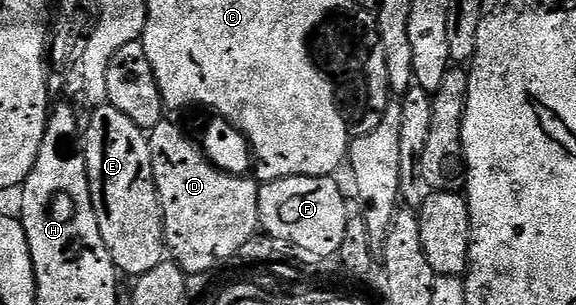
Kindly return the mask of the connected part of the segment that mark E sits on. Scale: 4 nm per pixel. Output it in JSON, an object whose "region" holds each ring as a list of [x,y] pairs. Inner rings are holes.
{"region":[[[99,105],[94,108],[95,111],[91,115],[91,120],[86,120],[85,135],[87,131],[87,140],[84,138],[81,143],[83,156],[87,158],[87,176],[91,182],[91,196],[93,197],[93,205],[97,213],[97,225],[101,229],[101,237],[105,241],[105,245],[109,249],[109,253],[113,257],[116,268],[124,276],[138,277],[149,273],[149,269],[157,269],[159,263],[165,259],[165,236],[163,233],[163,210],[161,209],[161,201],[159,200],[159,191],[155,188],[155,174],[153,173],[153,165],[151,164],[151,141],[148,132],[144,128],[133,125],[133,121],[129,121],[129,117],[125,117],[125,113],[121,113],[121,109],[110,105]]]}

